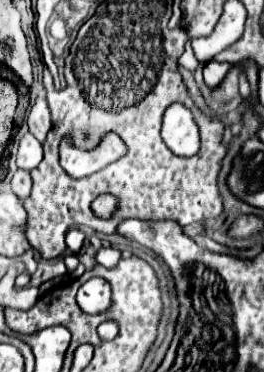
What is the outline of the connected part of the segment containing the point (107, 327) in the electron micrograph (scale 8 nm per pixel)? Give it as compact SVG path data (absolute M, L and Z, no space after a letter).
M113 320L101 323L97 328L97 333L102 340L113 340L119 332L118 325Z

